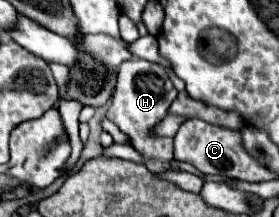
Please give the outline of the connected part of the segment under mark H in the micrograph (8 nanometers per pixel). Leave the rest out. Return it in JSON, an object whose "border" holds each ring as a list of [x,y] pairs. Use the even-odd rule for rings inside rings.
{"border":[[[132,58],[132,60],[122,62],[120,72],[118,72],[118,82],[116,82],[116,88],[112,94],[112,104],[110,104],[106,116],[124,134],[130,136],[132,146],[140,154],[148,156],[146,166],[150,168],[150,172],[162,172],[162,170],[172,168],[168,164],[174,158],[172,156],[172,150],[174,150],[172,138],[150,138],[148,132],[154,124],[158,124],[166,116],[166,110],[172,104],[172,100],[176,98],[176,94],[178,94],[178,90],[174,88],[174,84],[170,82],[170,78],[162,66],[146,62],[142,58]]]}

